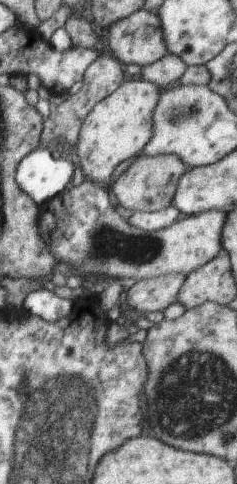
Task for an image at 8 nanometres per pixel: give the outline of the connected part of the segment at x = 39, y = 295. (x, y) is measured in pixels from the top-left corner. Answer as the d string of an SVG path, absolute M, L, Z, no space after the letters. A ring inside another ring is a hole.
M38 289L27 293L23 301L23 310L32 315L37 315L45 321L55 323L73 309L73 300L61 298L53 291L47 289Z

